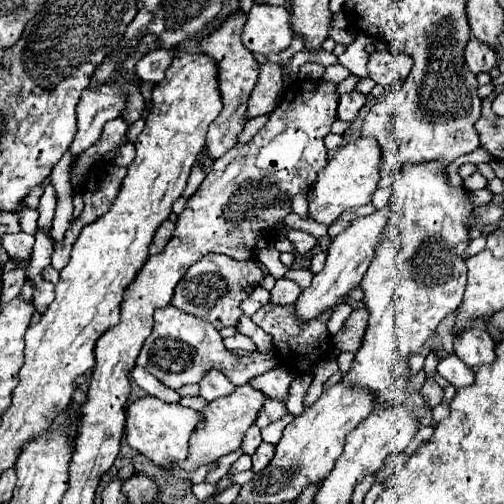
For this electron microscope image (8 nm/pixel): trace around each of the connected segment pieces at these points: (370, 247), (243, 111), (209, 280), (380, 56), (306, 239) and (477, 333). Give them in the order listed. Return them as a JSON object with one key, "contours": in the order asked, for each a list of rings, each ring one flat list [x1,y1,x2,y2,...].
{"contours":[[[389,207,381,209,381,211,375,211,371,215,365,215,365,217,357,217,343,233,339,233,333,243,329,245,327,249,327,263,323,267,323,271,319,271,311,285,307,289,303,289,301,297,297,299,297,317,301,321,309,321,309,319,315,319,317,315,321,315,323,311,327,311,329,307,335,307,339,305,341,301,345,301,349,289,353,287,359,287,371,259,373,259,373,251,377,247,377,243,381,241,381,233,387,225,387,219,389,219]],[[237,9,209,37,205,37,199,43,201,53,209,55,217,63,219,95,221,95,221,101,223,101,223,111,209,125,207,143,205,143,205,149,207,149,207,153,213,161,219,159,223,153,227,153,229,149,233,149,237,145,237,137,245,129,245,123,247,123,247,99,249,99,249,95,251,95,251,91,253,91,253,87,259,79,259,63,255,61,253,53,249,53,241,43,241,31,243,31,245,19,247,19,245,13,241,9]],[[211,253,187,269,183,279,175,287,171,305,189,315,209,321,211,325,215,325,215,329,233,327,243,315,239,303,261,283,261,279,263,279,263,271,255,261,251,259,235,261,227,255]],[[391,51,371,53,369,63,367,63,367,71,369,71,369,77,383,87,391,85,399,77,397,61,395,61,395,55]],[[289,231,287,239,293,245,293,255,295,257,309,253,317,245,317,239,313,235,309,235,309,233,303,233,303,231]],[[471,327,455,339,455,355,463,359,465,365,477,367,495,361,495,341,485,329]]]}

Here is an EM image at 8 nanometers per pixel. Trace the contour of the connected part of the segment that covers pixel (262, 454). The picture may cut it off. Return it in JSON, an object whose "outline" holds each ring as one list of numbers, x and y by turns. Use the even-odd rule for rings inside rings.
{"outline":[[261,443,261,445,257,447,257,451,251,455,251,459,253,459,253,471,257,473,257,471,265,469,265,467,269,465,269,461,273,459,273,455,275,455,275,445,271,445,271,443]]}

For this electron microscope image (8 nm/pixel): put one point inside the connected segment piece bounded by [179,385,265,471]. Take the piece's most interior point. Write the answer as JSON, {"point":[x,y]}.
{"point":[225,420]}

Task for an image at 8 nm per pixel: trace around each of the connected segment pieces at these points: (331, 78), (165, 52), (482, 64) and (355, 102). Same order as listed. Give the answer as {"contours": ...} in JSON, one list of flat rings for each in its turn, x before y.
{"contours":[[[329,65,325,75,323,75,323,81,329,81,329,83,341,83,345,77,349,75,349,69,345,69,343,65]],[[157,49,147,53,139,63,137,63,137,75,141,81,149,83,159,83,165,77,165,71,169,69,175,53,169,49]],[[475,37,469,39,469,43,465,45,465,65,467,69,471,69,471,73,481,73,481,71,489,71,495,67,495,51,483,43,479,43]],[[353,91,353,93,347,93,347,95,341,95,339,97,339,107,337,107,337,117,343,119,343,121,353,121,359,113,359,109,365,105,365,95]]]}

